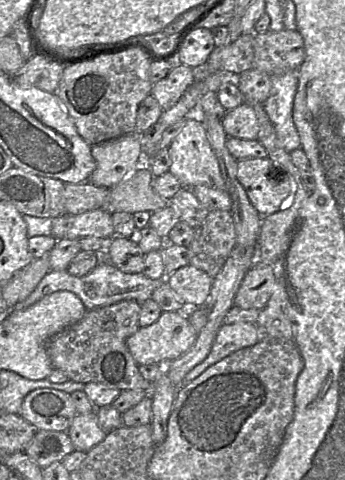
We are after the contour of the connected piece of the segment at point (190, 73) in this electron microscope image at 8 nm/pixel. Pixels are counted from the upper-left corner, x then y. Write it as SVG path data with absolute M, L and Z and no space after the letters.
M178 65L164 79L152 86L152 95L160 104L163 111L173 107L185 91L195 81L195 70L186 65Z

